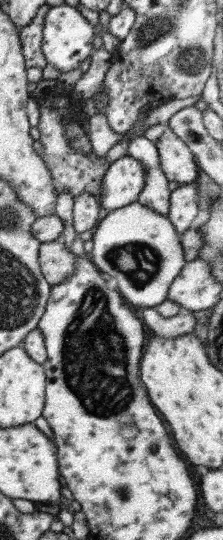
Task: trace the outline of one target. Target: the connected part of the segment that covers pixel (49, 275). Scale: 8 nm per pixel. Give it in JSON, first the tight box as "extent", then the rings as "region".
{"extent":[38,240,74,285],"region":[[[60,240],[41,242],[38,249],[39,269],[49,285],[58,284],[74,270],[74,255]]]}

